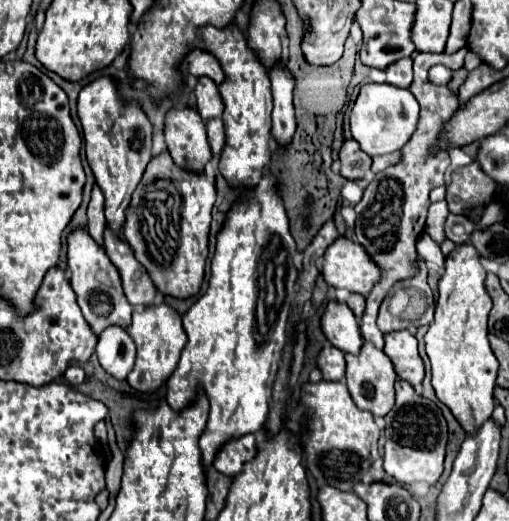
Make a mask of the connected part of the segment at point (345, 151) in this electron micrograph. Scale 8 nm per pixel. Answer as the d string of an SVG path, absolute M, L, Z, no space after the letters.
M346 140L342 150L340 150L340 174L348 180L362 180L366 176L370 176L370 166L372 166L372 158L362 152L360 144L356 140Z

